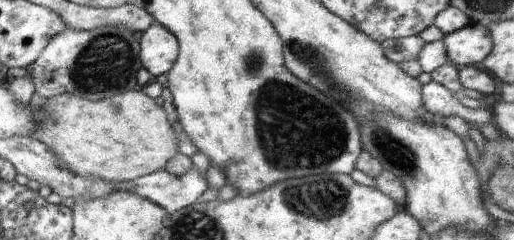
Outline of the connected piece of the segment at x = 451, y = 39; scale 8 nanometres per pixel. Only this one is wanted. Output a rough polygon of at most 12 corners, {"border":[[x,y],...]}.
{"border":[[479,23],[444,35],[447,60],[480,66],[493,46]]}

